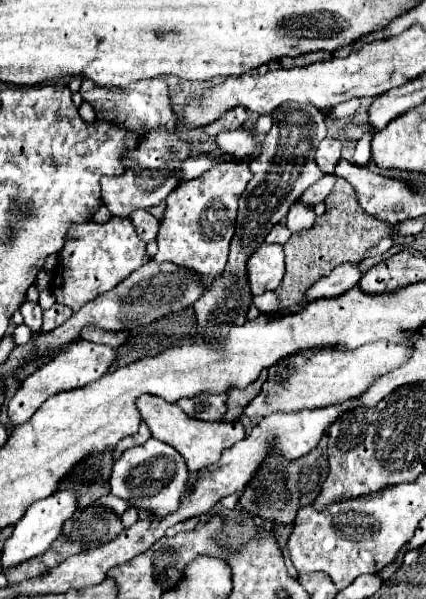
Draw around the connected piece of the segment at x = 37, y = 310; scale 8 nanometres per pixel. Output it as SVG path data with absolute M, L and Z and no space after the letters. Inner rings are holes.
M25 299L25 303L21 305L21 315L25 319L25 325L35 329L37 333L41 331L41 313L43 313L43 309L39 303L31 303L29 299Z

